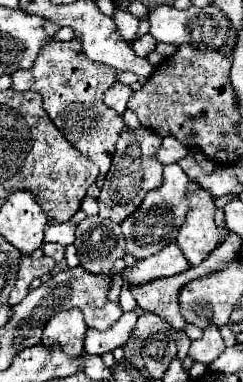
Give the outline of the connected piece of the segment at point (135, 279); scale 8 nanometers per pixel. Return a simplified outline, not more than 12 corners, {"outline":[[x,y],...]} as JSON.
{"outline":[[179,246],[127,266],[125,284],[145,284],[191,268]]}

